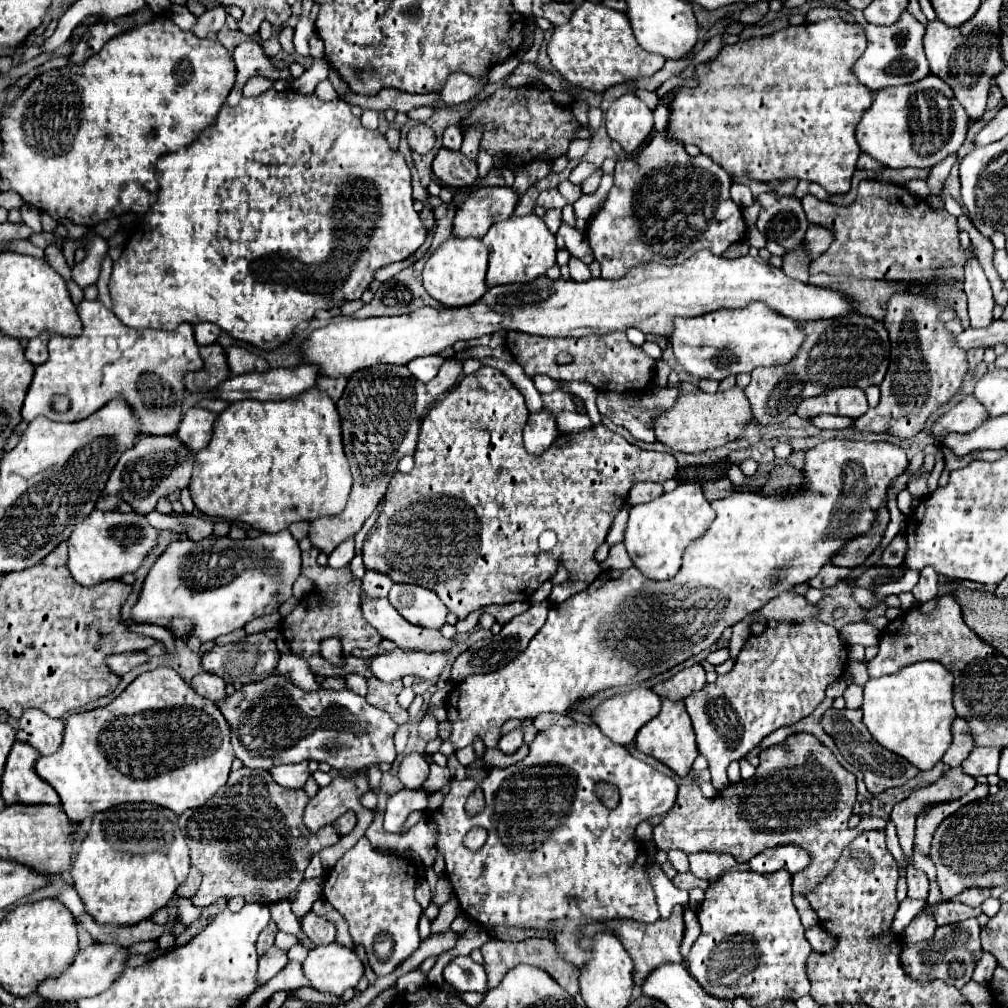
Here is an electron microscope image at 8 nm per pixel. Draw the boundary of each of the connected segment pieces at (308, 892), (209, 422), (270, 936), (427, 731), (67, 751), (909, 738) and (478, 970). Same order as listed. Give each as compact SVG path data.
M311 879L311 881L303 881L299 885L297 899L291 905L293 913L297 915L297 919L303 919L305 913L311 911L313 903L321 897L321 889L323 889L323 879Z
M191 407L187 409L187 413L183 415L183 421L179 425L177 437L183 439L183 443L193 451L201 451L203 447L207 447L207 443L211 441L213 435L213 423L217 419L217 413L207 411L203 407Z
M269 921L269 925L261 931L259 941L257 941L257 951L259 951L259 955L263 955L265 949L273 945L273 941L275 941L275 933L277 933L277 925L275 925L273 921Z
M425 715L417 725L417 733L423 741L433 741L437 737L437 721L431 715Z
M159 667L155 671L147 671L147 673L141 673L113 703L109 703L107 707L99 707L95 711L87 711L87 713L73 713L67 717L65 721L65 739L63 739L63 745L57 753L49 755L49 757L41 757L35 765L35 771L39 773L41 779L45 779L61 797L61 803L63 803L63 811L67 813L67 817L71 821L83 821L87 817L91 817L93 813L99 813L99 811L105 811L113 805L119 805L119 803L155 803L155 805L161 805L161 807L167 807L171 809L175 815L181 815L185 813L187 809L193 809L193 807L201 807L207 799L211 799L219 787L223 787L227 783L227 777L229 777L229 771L231 771L231 763L233 763L233 747L231 747L231 727L227 723L227 719L223 719L223 713L219 711L219 707L215 703L211 703L209 699L201 697L199 693L193 691L191 683L187 683L177 671L169 669L169 667Z
M919 661L895 675L869 679L865 685L863 723L885 749L905 757L919 771L931 769L953 741L953 675L937 661Z
M457 957L453 959L445 971L443 977L447 983L451 983L457 991L475 991L475 993L487 993L487 975L483 965L475 963L471 957Z

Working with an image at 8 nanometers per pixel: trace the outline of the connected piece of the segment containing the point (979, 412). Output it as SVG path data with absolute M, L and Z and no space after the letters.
M969 395L967 399L957 403L947 415L943 415L931 427L931 431L941 441L947 433L969 433L987 419L989 419L989 415L987 415L987 411L983 411L981 403L973 395Z

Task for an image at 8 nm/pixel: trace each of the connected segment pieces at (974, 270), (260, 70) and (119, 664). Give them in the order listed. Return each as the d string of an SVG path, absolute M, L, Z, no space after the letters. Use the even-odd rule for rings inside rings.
M969 259L965 267L965 295L969 301L971 327L989 327L993 323L993 295L979 261Z
M245 41L245 43L237 45L233 51L233 61L237 67L237 81L235 81L233 91L227 97L227 105L231 105L231 107L235 107L235 103L239 103L243 85L255 75L261 75L261 77L267 77L273 81L285 80L288 83L295 80L291 79L289 68L275 69L273 61L269 57L265 57L265 53L257 41Z
M125 651L125 653L119 653L119 655L111 655L107 659L107 665L117 675L123 675L123 673L147 663L147 661L149 661L149 655L145 651Z

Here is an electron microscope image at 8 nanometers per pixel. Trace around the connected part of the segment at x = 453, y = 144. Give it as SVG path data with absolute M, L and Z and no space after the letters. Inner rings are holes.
M457 125L445 129L445 133L443 133L443 147L451 149L451 151L459 151L461 149L461 141L463 141L463 135L461 135L461 129Z

